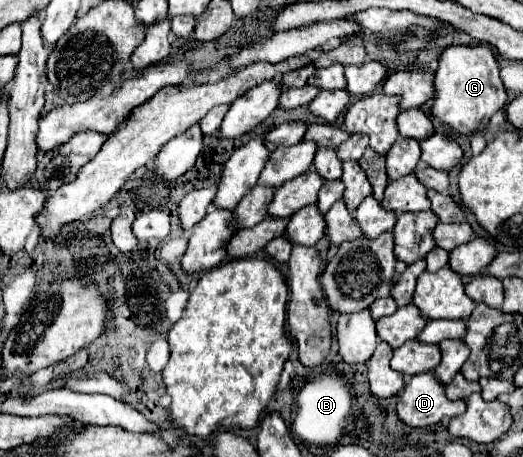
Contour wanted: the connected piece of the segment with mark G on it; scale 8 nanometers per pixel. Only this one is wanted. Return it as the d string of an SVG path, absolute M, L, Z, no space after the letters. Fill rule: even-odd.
M455 45L447 47L439 57L439 69L435 73L435 101L431 107L431 113L439 117L439 121L451 125L455 131L463 135L471 135L473 131L479 131L485 127L485 123L491 119L491 115L507 105L507 93L505 85L499 77L499 63L487 45Z

